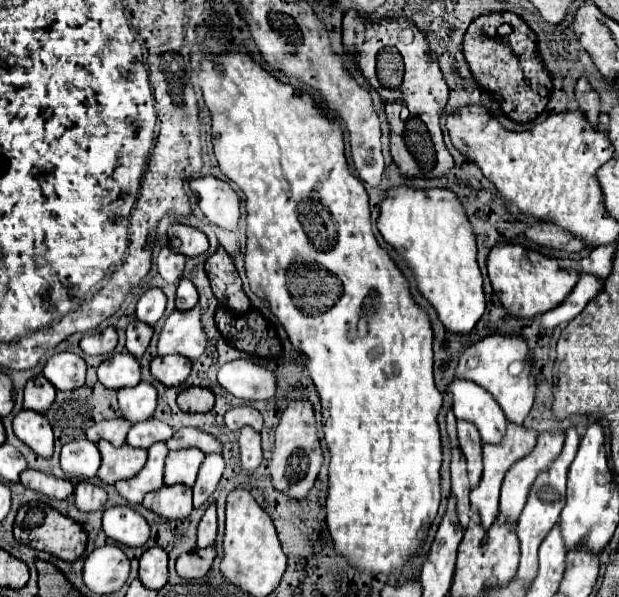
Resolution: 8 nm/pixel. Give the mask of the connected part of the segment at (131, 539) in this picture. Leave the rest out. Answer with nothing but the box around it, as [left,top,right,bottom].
[103,507,149,547]

